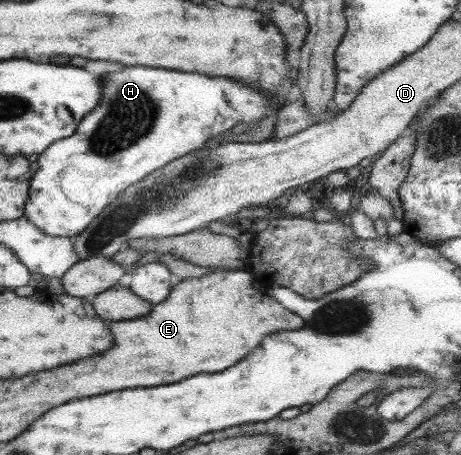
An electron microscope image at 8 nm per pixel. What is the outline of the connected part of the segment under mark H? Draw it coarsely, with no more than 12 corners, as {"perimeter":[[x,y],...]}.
{"perimeter":[[123,65],[38,156],[23,217],[73,239],[129,185],[273,111]]}

